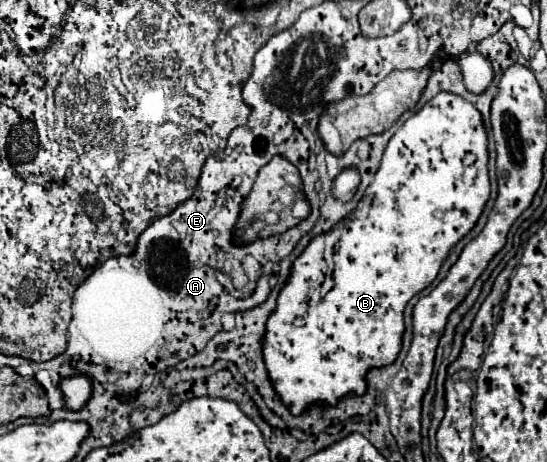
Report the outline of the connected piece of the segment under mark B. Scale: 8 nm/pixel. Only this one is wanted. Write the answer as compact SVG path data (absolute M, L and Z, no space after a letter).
M440 91L416 115L406 119L404 125L388 141L384 157L382 157L382 163L380 163L380 169L378 169L374 181L370 183L370 187L366 189L364 197L360 199L354 215L348 217L348 221L344 221L342 237L334 245L334 257L332 257L334 259L334 267L328 269L328 263L324 259L324 237L322 235L314 237L308 243L308 247L292 263L290 275L288 275L284 287L280 289L280 295L278 295L278 301L276 301L276 309L270 313L270 317L266 321L266 333L264 333L264 339L262 339L262 355L264 355L264 363L266 363L266 369L268 369L268 377L272 381L272 387L280 395L282 403L290 409L292 415L300 415L300 413L308 411L310 405L334 407L342 397L346 397L350 393L364 395L368 391L368 383L366 383L368 371L392 365L396 361L396 357L398 357L398 353L402 349L404 307L406 307L406 303L416 293L426 289L436 279L436 275L438 275L442 263L446 261L446 257L450 255L452 247L476 225L476 221L482 215L484 205L486 205L486 201L490 197L490 191L490 181L488 181L488 135L486 135L486 127L482 123L482 115L464 97L448 93L448 91Z

